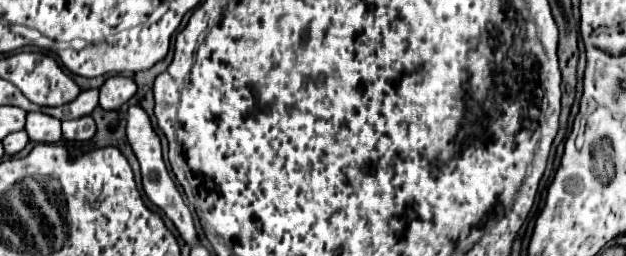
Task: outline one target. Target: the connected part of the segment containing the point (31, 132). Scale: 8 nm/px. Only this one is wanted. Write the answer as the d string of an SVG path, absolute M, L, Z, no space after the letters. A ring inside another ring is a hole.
M27 113L25 131L31 141L57 143L61 141L61 121L45 113Z

